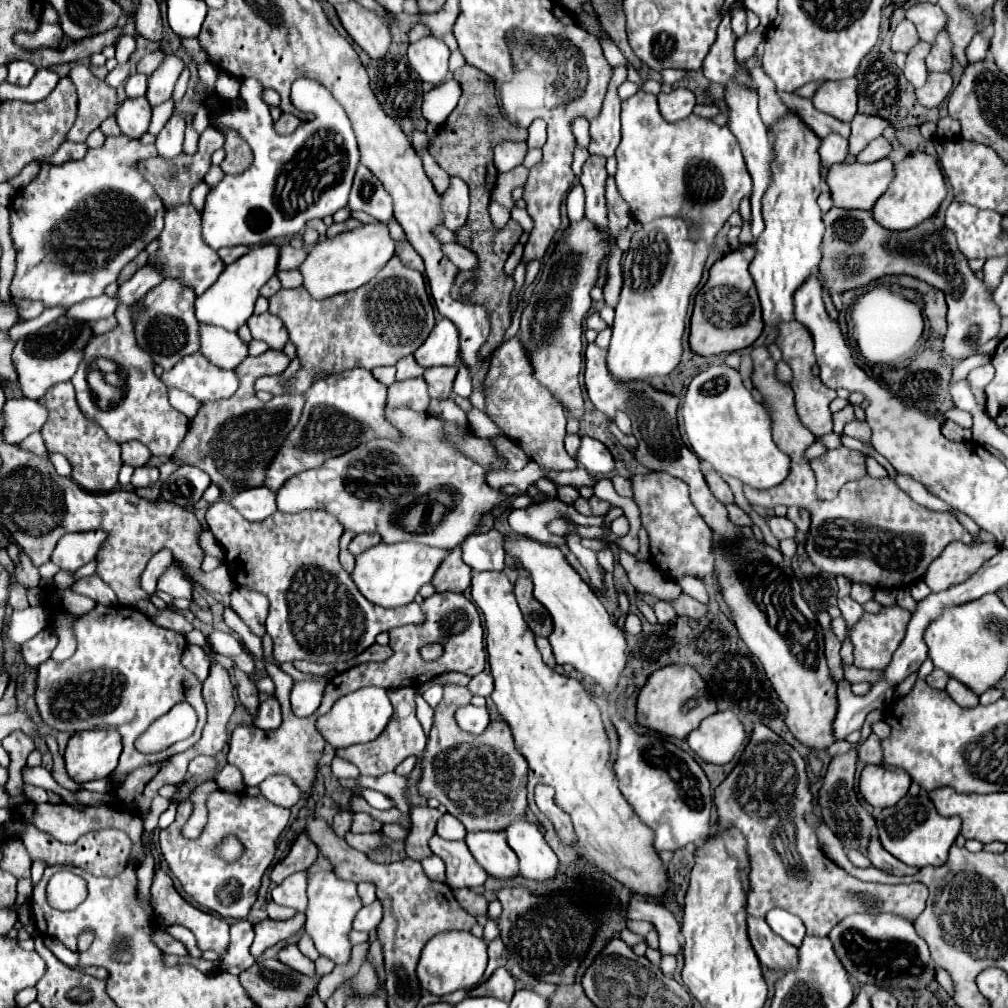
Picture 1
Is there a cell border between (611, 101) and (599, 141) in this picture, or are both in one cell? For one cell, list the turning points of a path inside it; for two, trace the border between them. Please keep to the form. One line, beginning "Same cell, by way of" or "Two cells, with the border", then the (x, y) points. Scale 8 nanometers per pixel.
Same cell, by way of (598, 139)

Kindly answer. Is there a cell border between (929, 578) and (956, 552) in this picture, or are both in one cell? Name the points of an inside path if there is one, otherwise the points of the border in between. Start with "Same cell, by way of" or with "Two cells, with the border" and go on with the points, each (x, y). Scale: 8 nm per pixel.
Same cell, by way of (947, 566)

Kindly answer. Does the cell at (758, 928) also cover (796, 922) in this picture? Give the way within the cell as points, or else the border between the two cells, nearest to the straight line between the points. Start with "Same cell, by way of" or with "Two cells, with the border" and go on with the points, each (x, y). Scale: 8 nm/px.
Two cells, with the border (765, 918), (774, 933), (777, 933), (782, 939), (798, 948)

